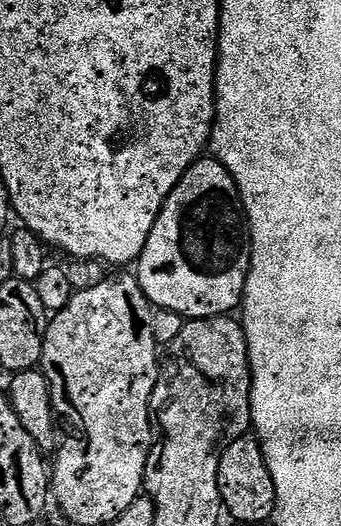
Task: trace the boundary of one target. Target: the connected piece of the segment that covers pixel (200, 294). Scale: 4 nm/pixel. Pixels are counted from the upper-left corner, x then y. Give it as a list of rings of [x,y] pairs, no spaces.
[[[200,158],[183,175],[181,182],[177,182],[164,202],[157,222],[153,222],[153,230],[149,230],[149,242],[145,242],[145,250],[137,261],[141,290],[156,309],[173,310],[187,320],[225,316],[234,313],[243,303],[250,265],[251,223],[247,220],[237,182],[221,161]]]

